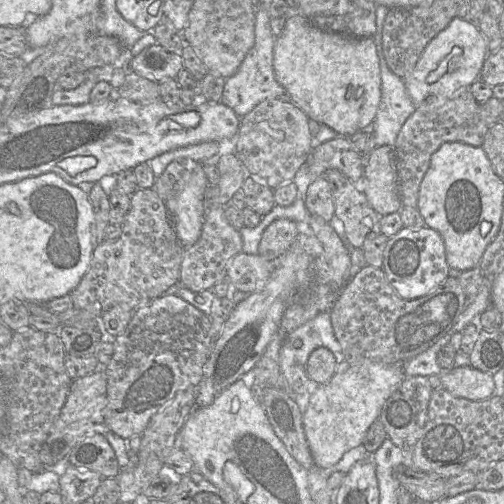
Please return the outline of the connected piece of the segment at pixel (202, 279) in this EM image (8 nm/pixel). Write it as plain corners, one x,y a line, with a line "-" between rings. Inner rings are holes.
212,204
206,211
200,238
184,248
179,283
194,293
212,290
219,281
226,278
228,265
234,256
242,252
242,246
240,230
228,222
225,207

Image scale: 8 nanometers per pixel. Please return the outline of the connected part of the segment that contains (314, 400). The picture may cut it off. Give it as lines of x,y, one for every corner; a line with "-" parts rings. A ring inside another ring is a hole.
343,361
339,367
336,364
335,374
327,383
317,386
303,411
304,432
315,464
321,469
329,469
346,452
362,445
385,401
405,378
404,364
375,361
353,365

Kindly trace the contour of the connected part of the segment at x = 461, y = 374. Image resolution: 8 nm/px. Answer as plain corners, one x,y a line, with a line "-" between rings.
470,365
441,373
440,378
442,387
455,397
480,401
495,394
493,376

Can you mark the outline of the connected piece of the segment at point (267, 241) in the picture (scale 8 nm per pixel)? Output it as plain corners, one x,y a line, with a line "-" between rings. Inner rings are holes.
280,218
265,229
259,243
258,254
266,258
279,259
298,235
295,221

